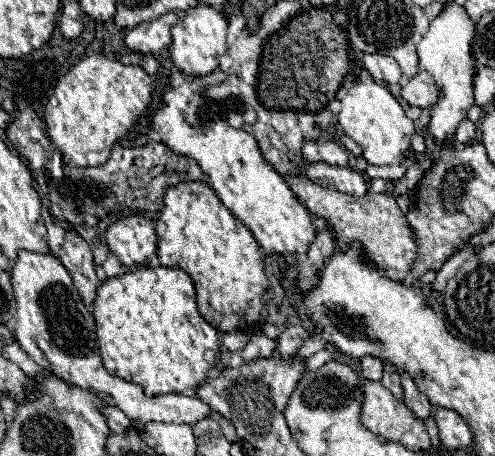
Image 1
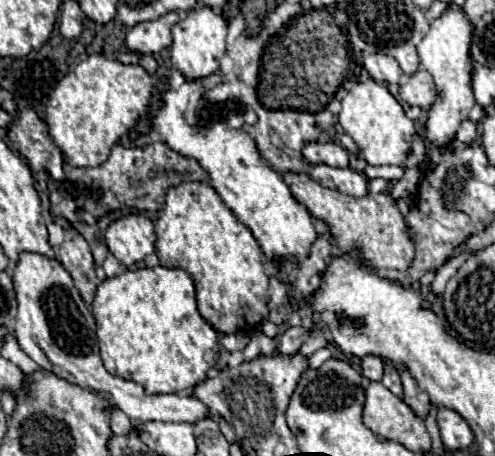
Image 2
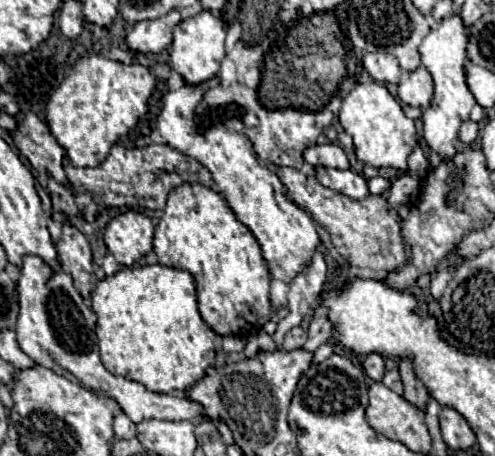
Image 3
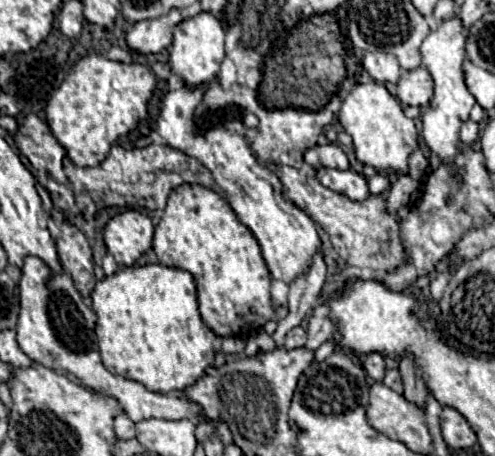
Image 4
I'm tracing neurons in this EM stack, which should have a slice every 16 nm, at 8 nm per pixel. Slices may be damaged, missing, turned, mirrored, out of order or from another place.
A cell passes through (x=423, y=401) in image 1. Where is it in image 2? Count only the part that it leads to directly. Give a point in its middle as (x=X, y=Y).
(x=414, y=396)

